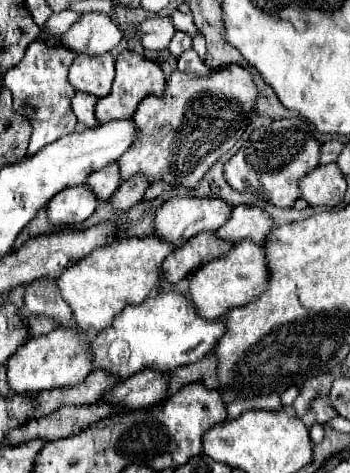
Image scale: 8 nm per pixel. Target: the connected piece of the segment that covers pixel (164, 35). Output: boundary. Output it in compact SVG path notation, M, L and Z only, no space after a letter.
M150 17L144 19L140 25L136 25L136 37L142 43L142 47L154 51L168 49L174 31L176 27L168 17Z

